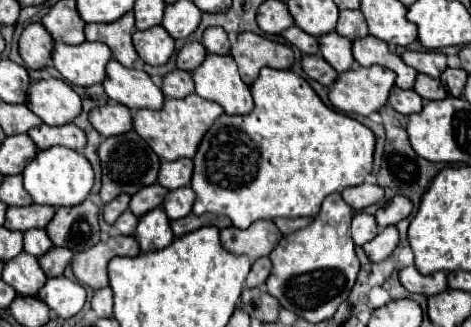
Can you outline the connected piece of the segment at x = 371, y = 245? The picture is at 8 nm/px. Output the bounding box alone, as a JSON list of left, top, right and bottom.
[362,226,398,262]

